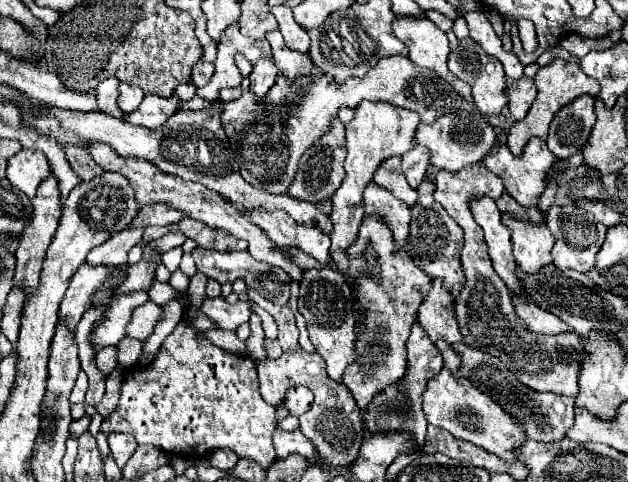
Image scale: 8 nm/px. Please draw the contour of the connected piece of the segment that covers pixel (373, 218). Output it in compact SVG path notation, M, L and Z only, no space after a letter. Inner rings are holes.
M367 215L361 223L355 243L345 251L349 259L349 287L355 299L355 317L365 317L365 325L355 323L355 363L345 371L343 383L353 393L359 409L371 401L371 397L383 387L397 383L405 375L405 341L409 337L411 325L415 323L417 307L431 289L431 279L413 263L413 259L397 249L391 229L377 215ZM365 249L375 253L375 267L379 275L369 275L369 263L365 259Z

